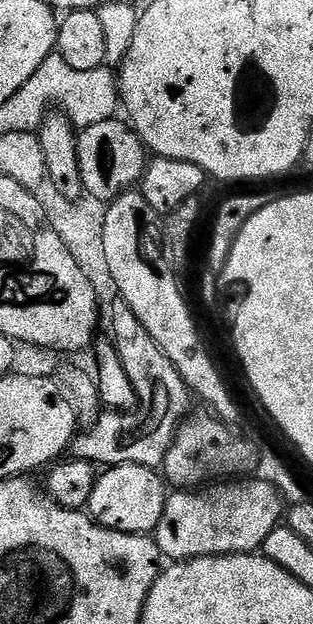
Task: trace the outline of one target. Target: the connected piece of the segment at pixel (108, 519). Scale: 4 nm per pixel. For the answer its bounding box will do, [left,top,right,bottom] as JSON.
[86,462,169,535]

